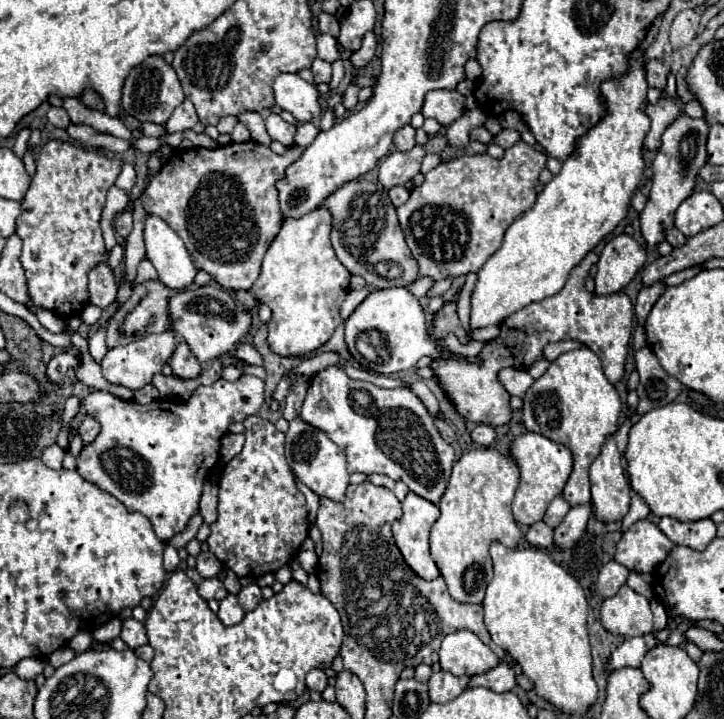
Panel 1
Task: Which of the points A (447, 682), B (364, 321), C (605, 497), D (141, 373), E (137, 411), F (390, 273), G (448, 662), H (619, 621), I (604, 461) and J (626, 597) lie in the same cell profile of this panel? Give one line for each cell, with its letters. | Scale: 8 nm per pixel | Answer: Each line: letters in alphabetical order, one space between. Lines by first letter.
A
B
C I
D
E
F
G
H J

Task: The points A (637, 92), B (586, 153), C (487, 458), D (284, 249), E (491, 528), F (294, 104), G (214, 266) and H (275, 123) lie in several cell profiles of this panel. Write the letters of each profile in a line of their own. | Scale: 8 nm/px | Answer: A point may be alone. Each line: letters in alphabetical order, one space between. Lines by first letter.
A B
C E
D
F
G
H

